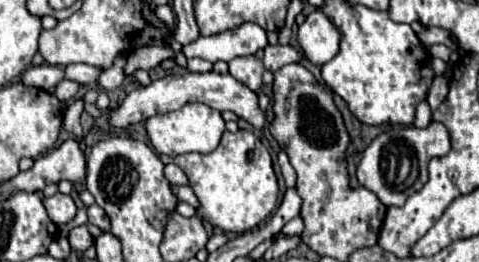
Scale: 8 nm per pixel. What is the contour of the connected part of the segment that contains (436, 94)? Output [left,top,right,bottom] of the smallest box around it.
[429,76,449,110]

